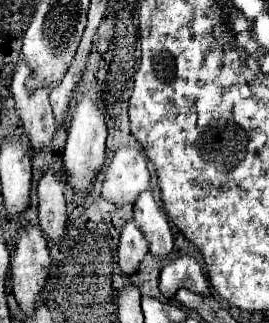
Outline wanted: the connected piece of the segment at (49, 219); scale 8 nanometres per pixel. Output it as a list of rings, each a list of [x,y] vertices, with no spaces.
[[[44,172],[38,184],[38,224],[56,242],[64,240],[66,232],[66,202],[64,180],[60,172]]]

